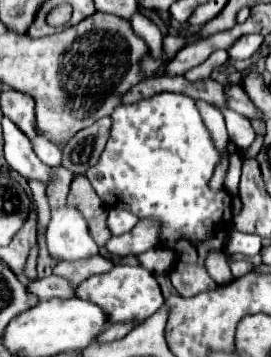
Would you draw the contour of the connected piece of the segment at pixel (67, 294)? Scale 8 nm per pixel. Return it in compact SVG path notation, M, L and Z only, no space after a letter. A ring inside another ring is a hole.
M58 275L42 277L28 287L32 289L32 293L40 293L40 299L54 299L54 297L70 299L76 295L76 289L78 289L78 285L72 285L70 281L66 281L64 277L58 277Z

